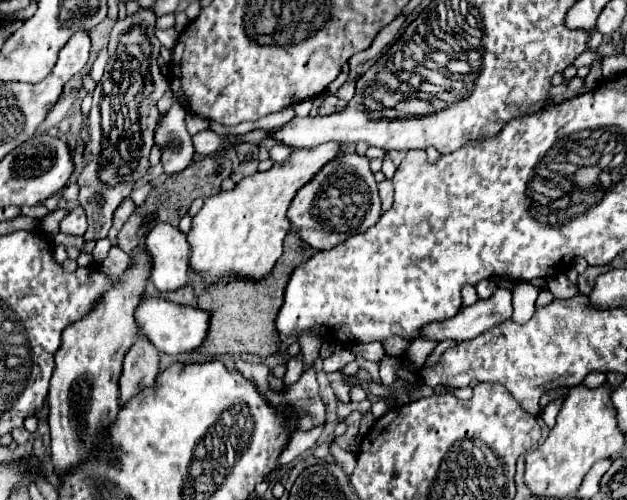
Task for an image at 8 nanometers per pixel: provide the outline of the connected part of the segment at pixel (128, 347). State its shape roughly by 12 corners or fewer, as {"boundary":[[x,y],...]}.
{"boundary":[[144,248],[62,332],[48,392],[52,464],[86,460],[160,352],[134,312]]}

